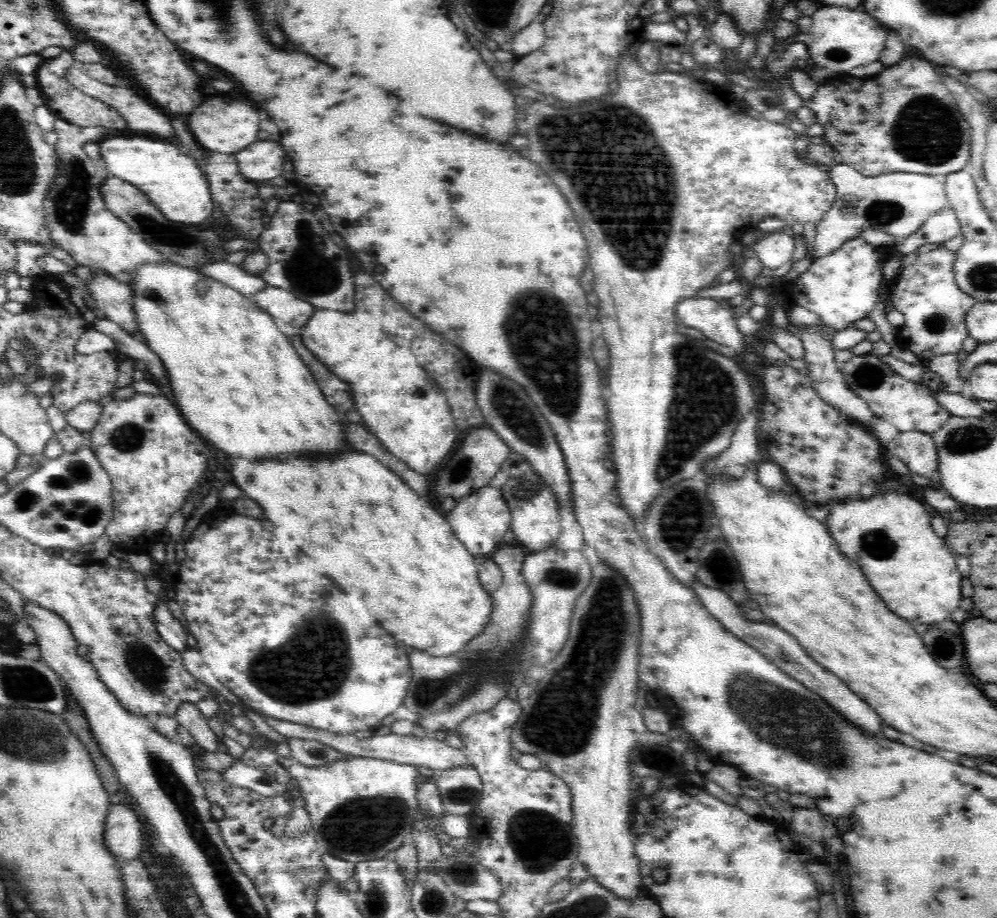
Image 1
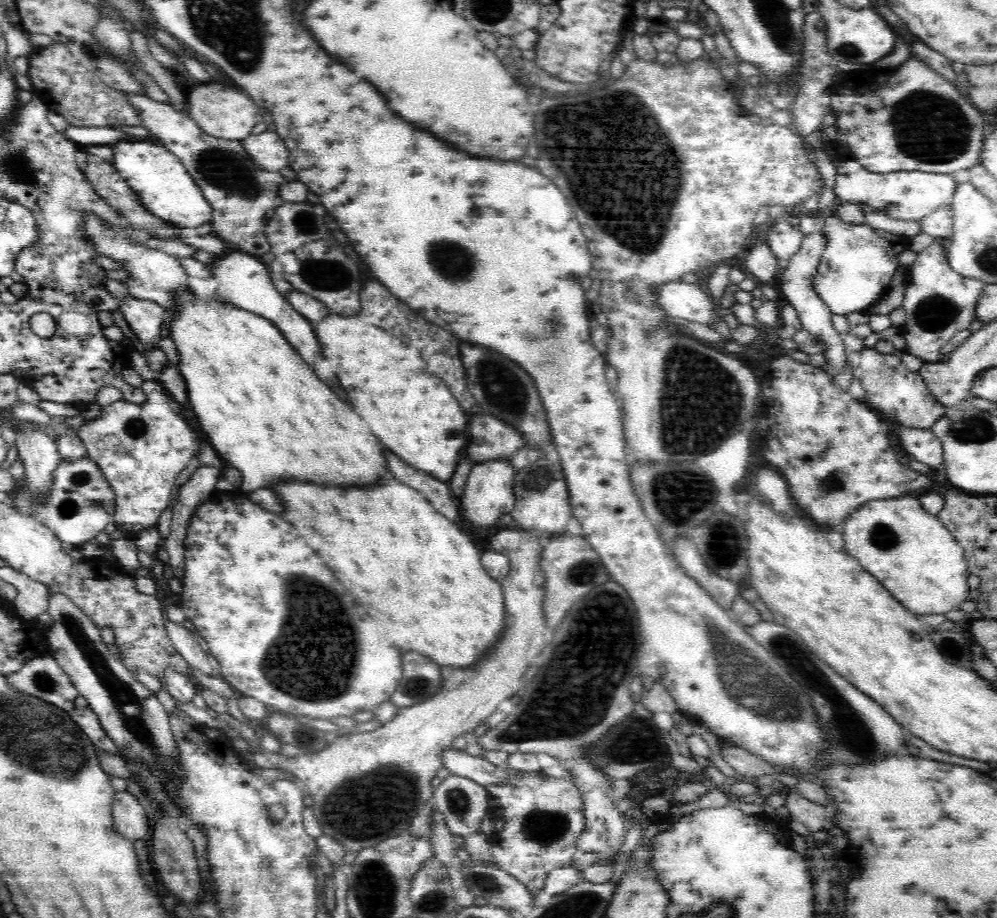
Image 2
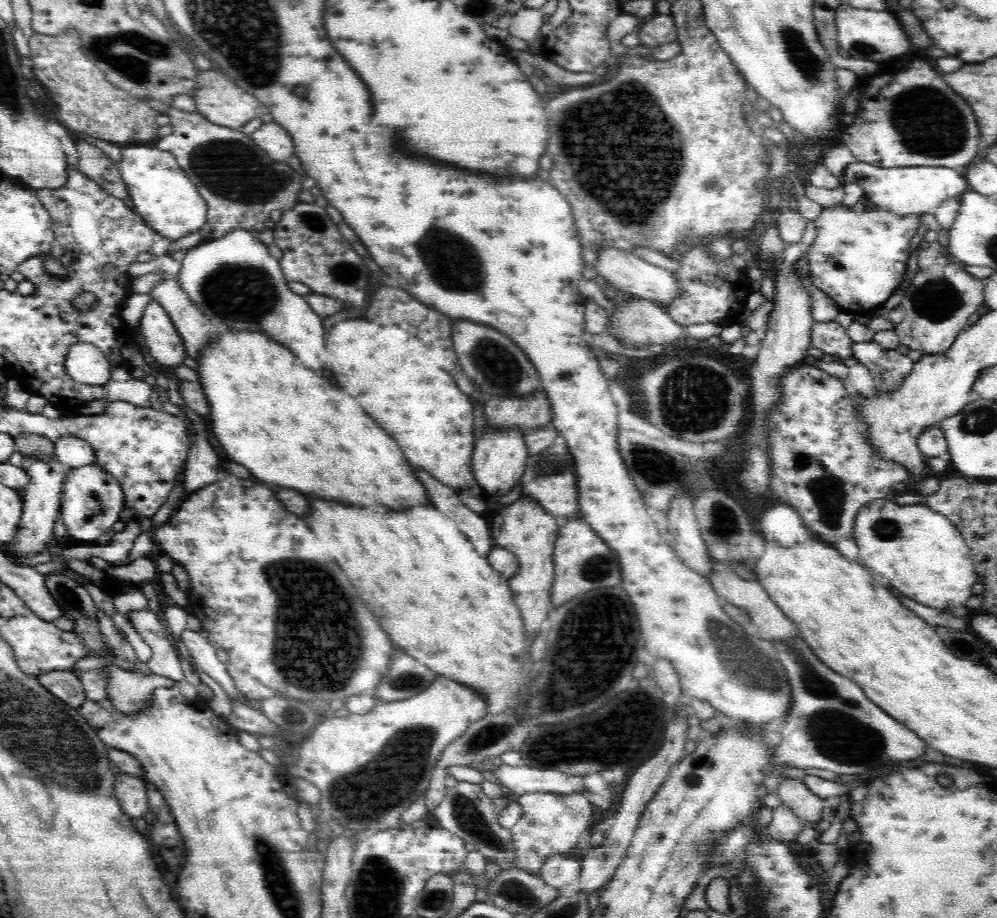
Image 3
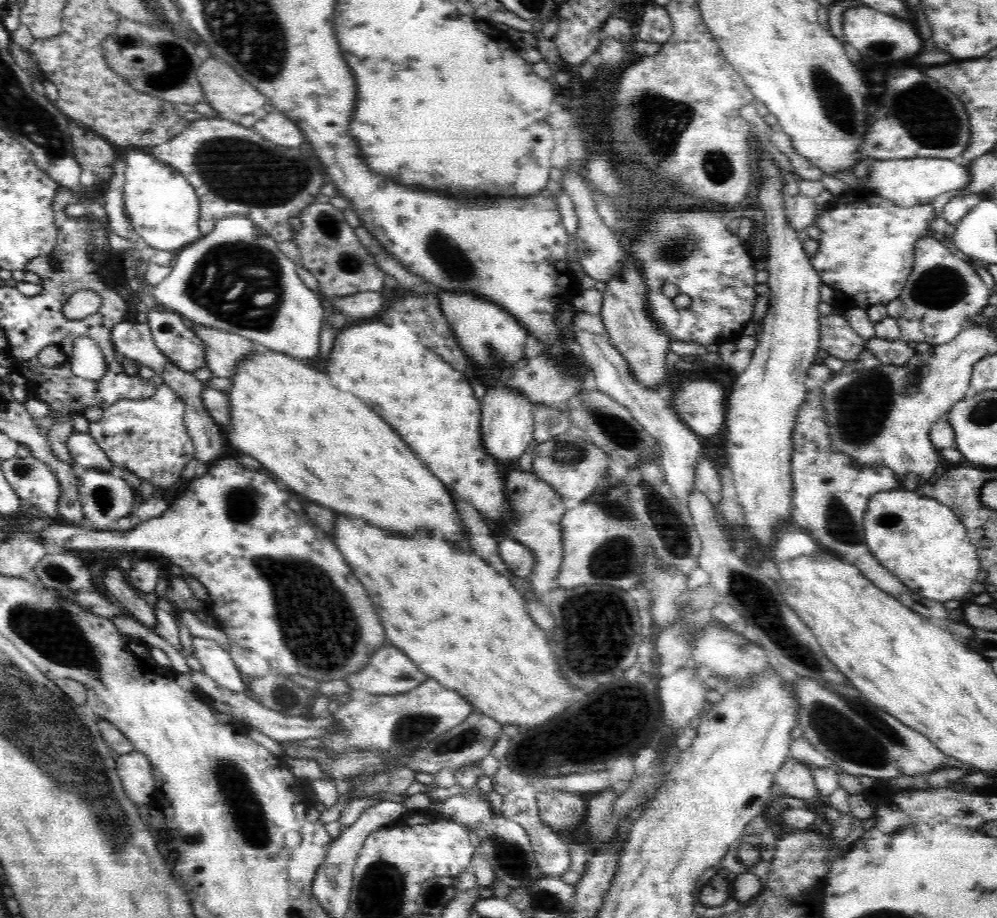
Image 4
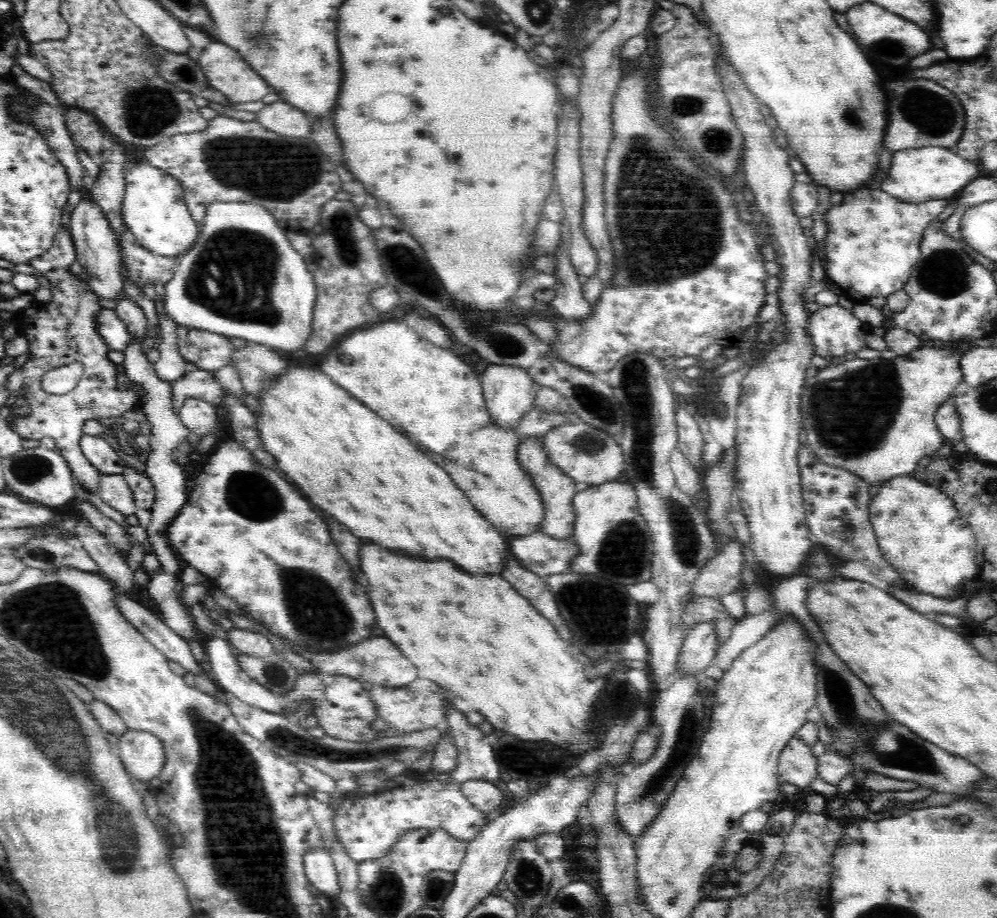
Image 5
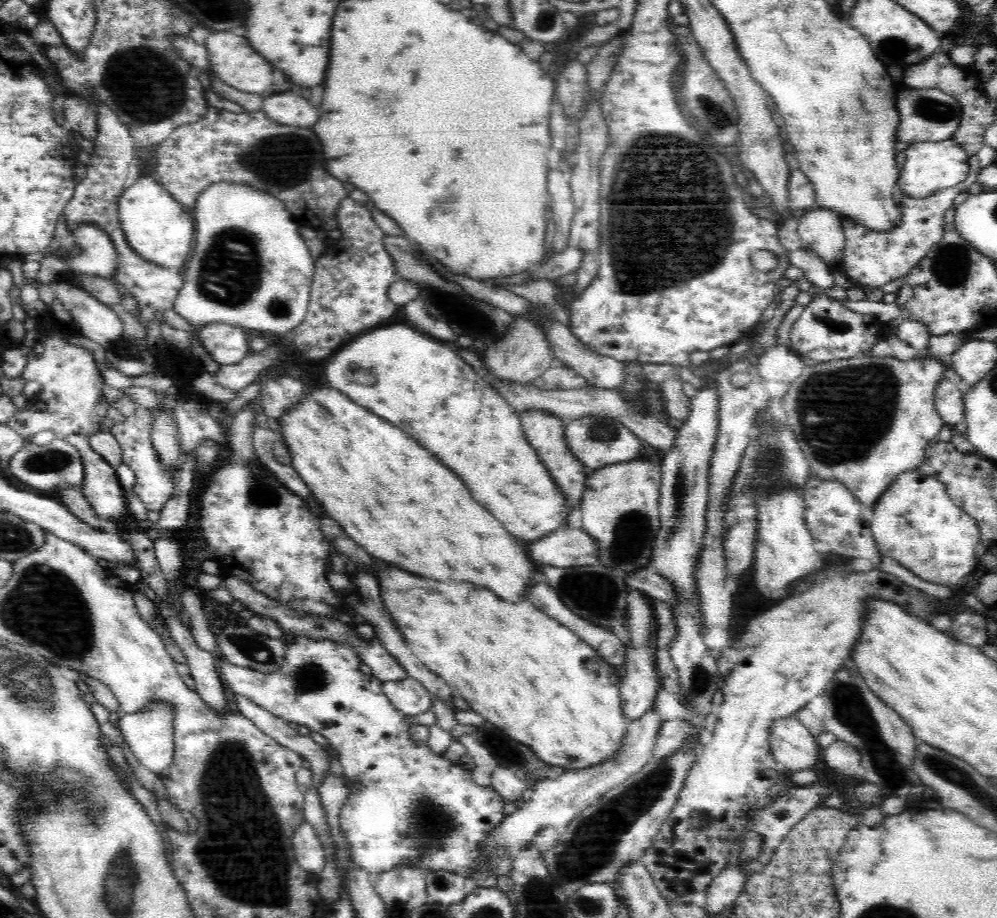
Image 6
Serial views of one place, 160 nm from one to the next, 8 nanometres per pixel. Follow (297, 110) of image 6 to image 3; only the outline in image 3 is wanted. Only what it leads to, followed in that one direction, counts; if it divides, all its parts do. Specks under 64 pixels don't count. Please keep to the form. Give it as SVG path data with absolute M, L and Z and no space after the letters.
M262 124L262 128L252 132L251 137L276 162L282 162L294 154L294 144L280 124Z

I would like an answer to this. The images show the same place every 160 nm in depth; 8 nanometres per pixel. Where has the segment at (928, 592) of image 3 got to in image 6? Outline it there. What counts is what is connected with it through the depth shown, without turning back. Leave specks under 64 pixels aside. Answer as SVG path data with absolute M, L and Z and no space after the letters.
M917 469L899 474L896 480L888 485L876 506L868 510L868 516L871 521L871 531L881 556L894 558L922 580L934 582L940 586L956 584L958 580L962 580L964 576L970 574L977 565L975 550L981 538L976 519L954 503L946 492L944 483L931 475L924 475Z

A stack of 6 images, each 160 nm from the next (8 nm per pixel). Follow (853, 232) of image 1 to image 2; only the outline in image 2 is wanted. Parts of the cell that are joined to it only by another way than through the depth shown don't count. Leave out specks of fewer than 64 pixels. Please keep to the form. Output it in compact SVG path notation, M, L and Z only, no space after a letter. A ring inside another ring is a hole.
M841 160L837 166L834 194L840 208L842 205L856 205L856 202L877 208L890 218L904 221L920 221L923 216L934 212L939 206L951 204L955 186L958 185L950 174L936 174L922 170L892 171L876 174L866 170L855 160ZM820 229L813 234L805 236L798 253L789 259L790 264L779 273L778 278L781 282L780 288L786 299L796 309L803 330L808 331L810 335L816 337L824 345L822 353L826 359L826 366L822 370L831 375L836 386L842 387L843 390L850 390L853 375L844 372L844 367L847 366L848 350L844 346L843 336L832 326L832 313L826 303L816 295L814 285L812 285L812 277L820 265L821 256L825 252L825 244L825 236L823 236Z

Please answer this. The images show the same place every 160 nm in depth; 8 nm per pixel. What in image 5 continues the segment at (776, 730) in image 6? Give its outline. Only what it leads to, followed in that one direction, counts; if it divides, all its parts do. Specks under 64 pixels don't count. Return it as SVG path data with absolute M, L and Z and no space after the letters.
M798 734L789 740L789 744L781 750L778 758L778 773L781 782L785 782L808 792L808 786L818 777L818 759Z

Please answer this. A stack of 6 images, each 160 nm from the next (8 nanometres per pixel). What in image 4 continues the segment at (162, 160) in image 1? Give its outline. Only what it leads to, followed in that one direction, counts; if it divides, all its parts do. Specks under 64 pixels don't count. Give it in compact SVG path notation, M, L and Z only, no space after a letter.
M131 150L125 154L126 170L123 185L125 214L131 216L136 233L154 249L178 252L186 245L196 243L201 237L199 231L200 201L192 183L182 173L162 161L152 157L152 153Z

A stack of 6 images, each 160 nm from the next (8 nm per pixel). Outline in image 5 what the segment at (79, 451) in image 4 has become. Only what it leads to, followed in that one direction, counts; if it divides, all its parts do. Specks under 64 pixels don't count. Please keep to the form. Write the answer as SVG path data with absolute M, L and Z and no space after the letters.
M83 434L79 440L84 456L102 473L122 474L126 461L119 449L112 447L103 437Z

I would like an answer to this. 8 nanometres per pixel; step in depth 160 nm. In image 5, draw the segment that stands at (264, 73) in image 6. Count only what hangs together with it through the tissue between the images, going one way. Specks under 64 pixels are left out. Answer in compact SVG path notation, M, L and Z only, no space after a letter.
M212 40L206 48L203 48L198 63L209 85L220 91L220 94L226 98L230 98L232 103L256 102L268 96L272 87L259 75L258 71L248 66L242 55L238 56L238 54L238 51L219 40Z

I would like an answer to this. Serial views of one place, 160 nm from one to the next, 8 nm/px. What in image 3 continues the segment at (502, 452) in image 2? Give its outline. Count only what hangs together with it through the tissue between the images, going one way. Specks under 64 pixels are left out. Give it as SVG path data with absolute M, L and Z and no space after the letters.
M542 388L521 396L492 395L483 405L486 426L519 426L525 433L551 421L551 403Z

